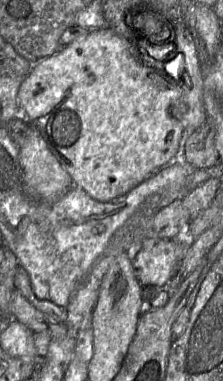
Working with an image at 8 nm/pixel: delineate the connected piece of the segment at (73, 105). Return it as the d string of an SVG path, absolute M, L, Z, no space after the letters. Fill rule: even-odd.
M108 26L99 29L87 29L83 36L79 36L50 57L33 66L23 78L17 93L17 100L26 121L34 126L45 140L49 150L59 160L71 176L74 186L81 188L91 198L99 202L109 202L118 198L139 185L153 173L174 161L183 136L181 123L172 116L171 108L181 95L182 88L170 81L167 76L154 68L147 67L135 59L130 53L130 44L123 36L118 35Z

